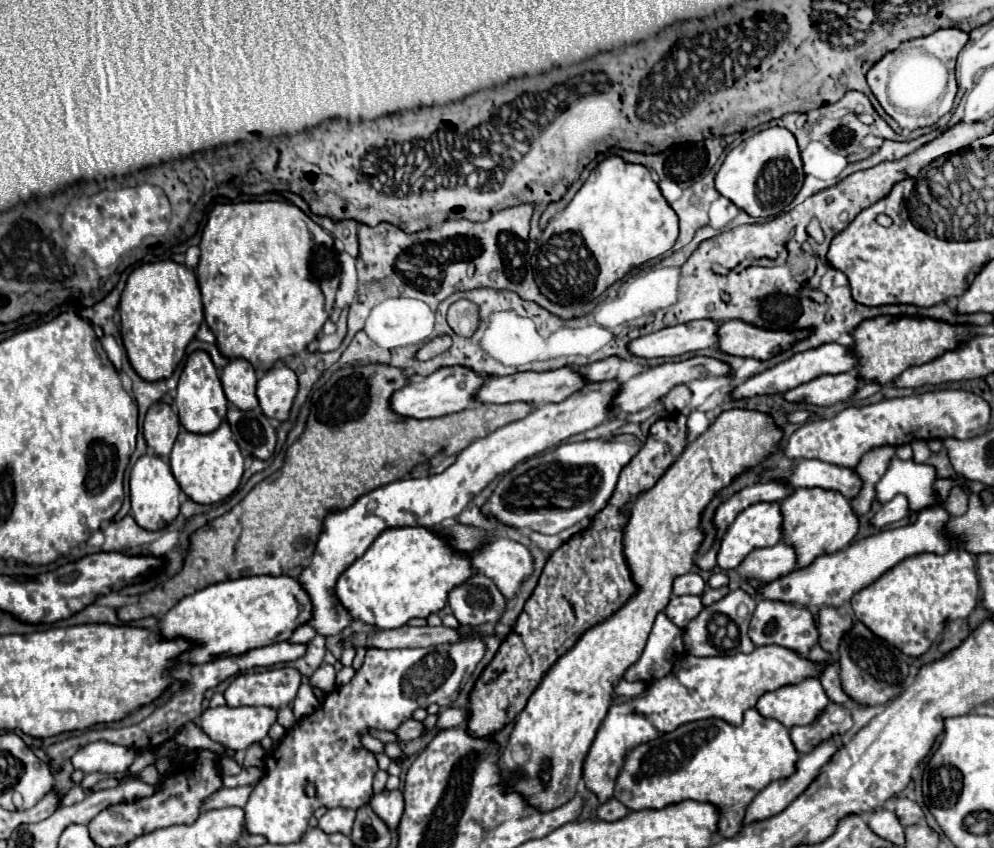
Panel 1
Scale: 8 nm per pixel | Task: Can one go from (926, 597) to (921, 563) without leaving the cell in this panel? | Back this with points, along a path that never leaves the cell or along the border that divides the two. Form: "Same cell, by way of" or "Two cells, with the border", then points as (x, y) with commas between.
Same cell, by way of (922, 581), (917, 571)

